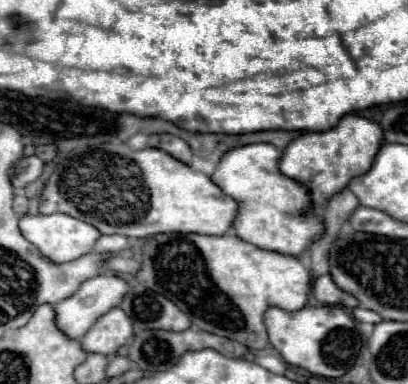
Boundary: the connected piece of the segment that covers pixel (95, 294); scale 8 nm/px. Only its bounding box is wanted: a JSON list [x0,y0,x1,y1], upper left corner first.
[55,273,129,339]

